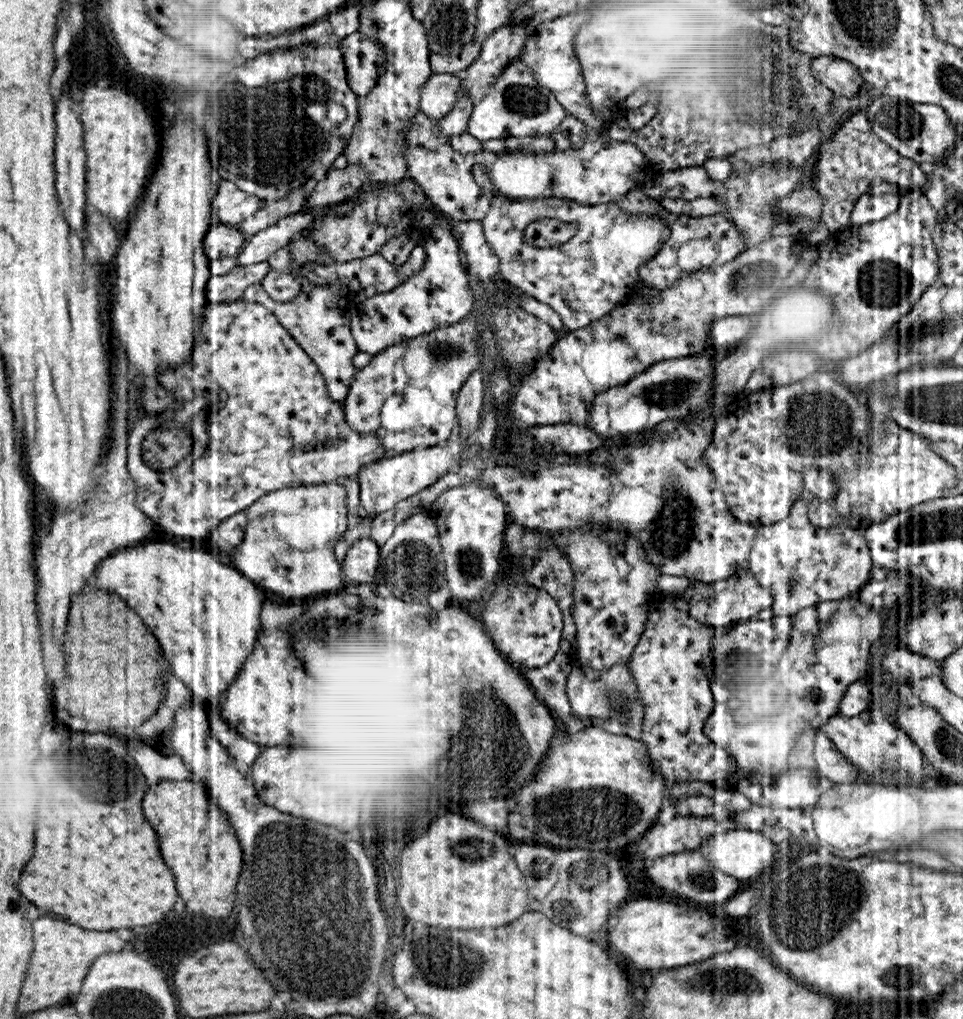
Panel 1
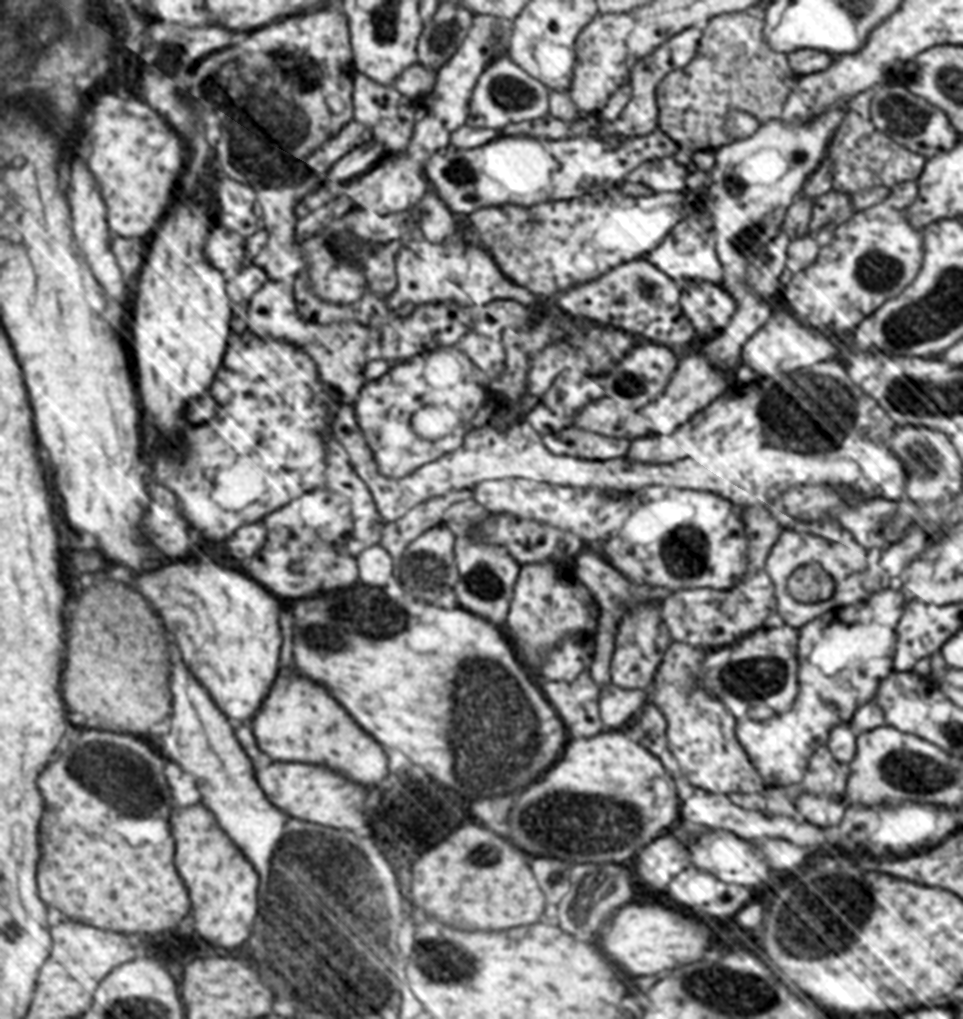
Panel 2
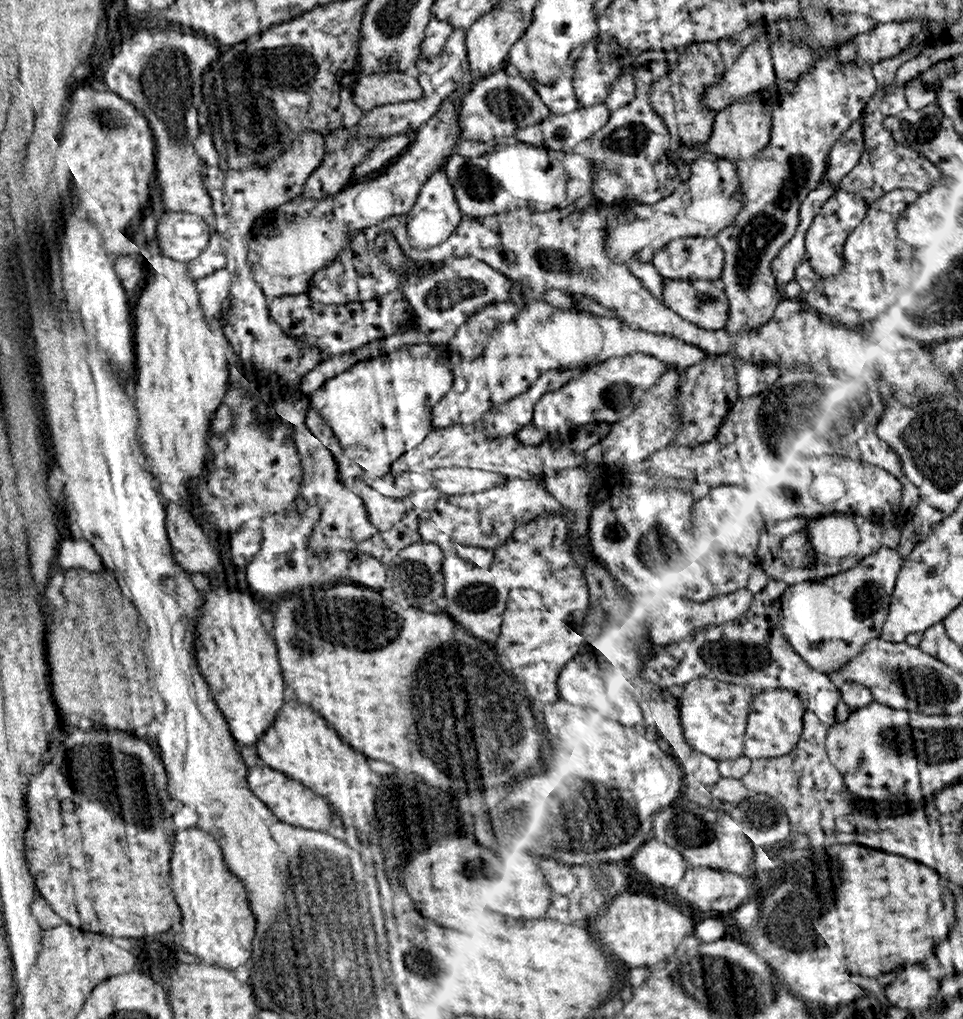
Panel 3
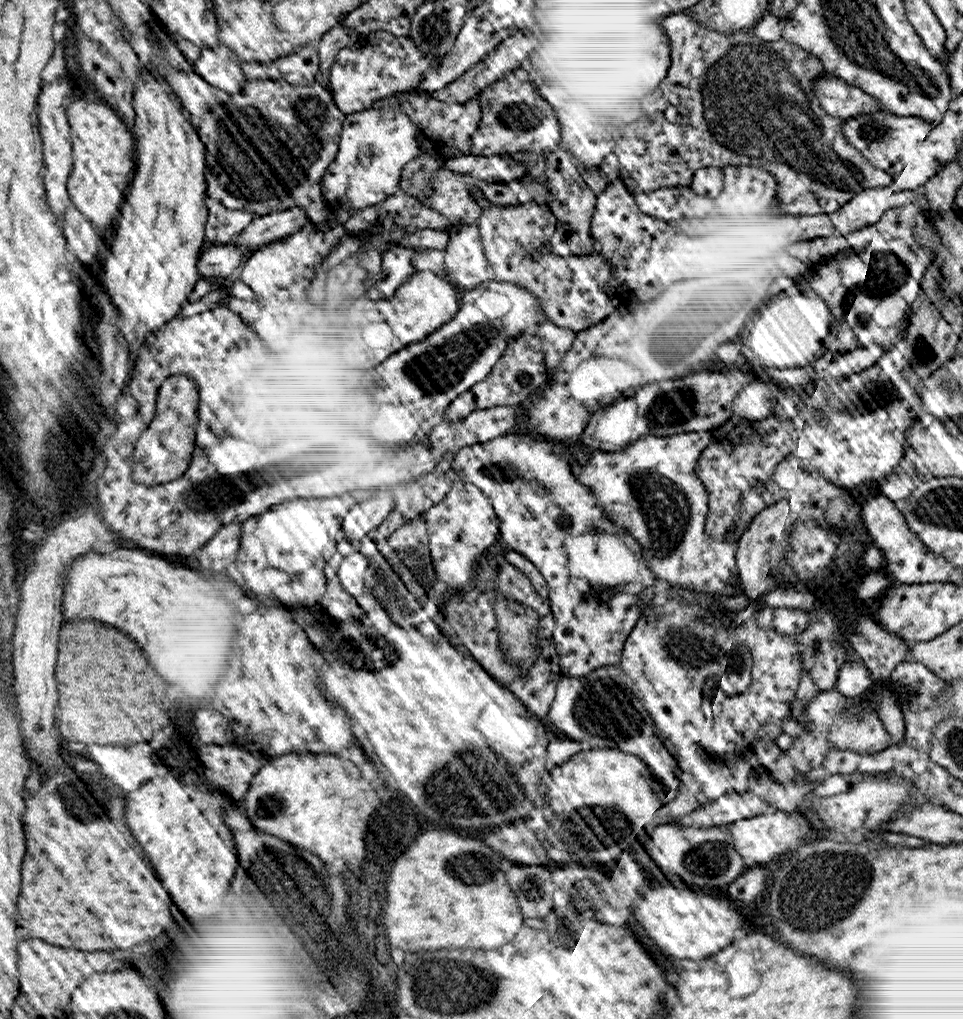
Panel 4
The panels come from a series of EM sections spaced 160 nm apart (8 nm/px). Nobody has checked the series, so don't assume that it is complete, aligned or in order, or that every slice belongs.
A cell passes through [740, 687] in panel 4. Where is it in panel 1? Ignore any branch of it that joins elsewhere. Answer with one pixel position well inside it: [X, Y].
[750, 653]

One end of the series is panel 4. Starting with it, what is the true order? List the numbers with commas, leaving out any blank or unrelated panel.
4, 1, 2, 3

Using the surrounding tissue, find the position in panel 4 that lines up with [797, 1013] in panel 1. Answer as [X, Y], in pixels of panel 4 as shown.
[804, 997]

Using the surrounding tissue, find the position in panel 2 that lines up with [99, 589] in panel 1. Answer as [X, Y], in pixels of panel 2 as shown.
[112, 598]

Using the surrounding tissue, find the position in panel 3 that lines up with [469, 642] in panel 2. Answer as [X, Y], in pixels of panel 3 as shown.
[460, 652]

